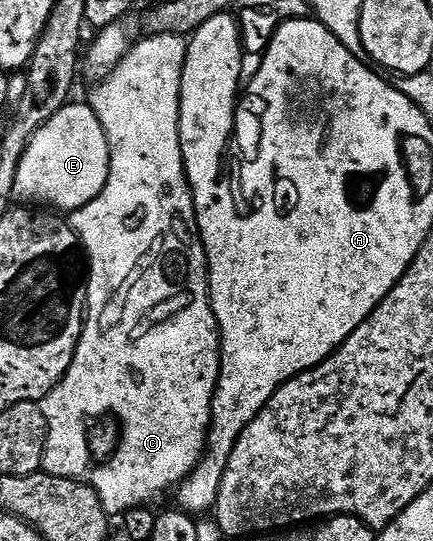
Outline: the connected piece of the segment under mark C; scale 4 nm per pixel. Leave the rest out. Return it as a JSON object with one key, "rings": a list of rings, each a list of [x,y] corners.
{"rings":[[[176,34],[147,35],[146,40],[131,43],[130,49],[116,67],[99,79],[94,93],[88,97],[96,118],[100,118],[100,126],[104,126],[104,134],[110,147],[110,173],[107,184],[95,200],[88,202],[82,209],[75,211],[72,227],[80,241],[81,251],[88,261],[88,279],[86,281],[86,302],[82,333],[74,351],[70,365],[62,380],[51,390],[46,399],[41,401],[42,417],[46,423],[46,445],[42,455],[41,471],[52,476],[63,476],[65,472],[84,472],[86,470],[86,448],[84,436],[78,434],[78,422],[118,422],[118,454],[116,458],[100,468],[92,482],[91,490],[98,495],[102,508],[111,517],[118,518],[130,508],[149,505],[149,500],[157,498],[161,492],[177,489],[178,485],[193,472],[198,461],[206,451],[206,434],[210,430],[210,403],[214,397],[214,387],[218,384],[218,361],[220,359],[220,341],[218,339],[218,323],[214,320],[214,311],[210,308],[210,279],[206,276],[206,251],[202,238],[198,235],[198,219],[194,213],[194,196],[186,183],[186,167],[180,146],[180,94],[182,93],[182,71],[186,65],[188,40]]]}

